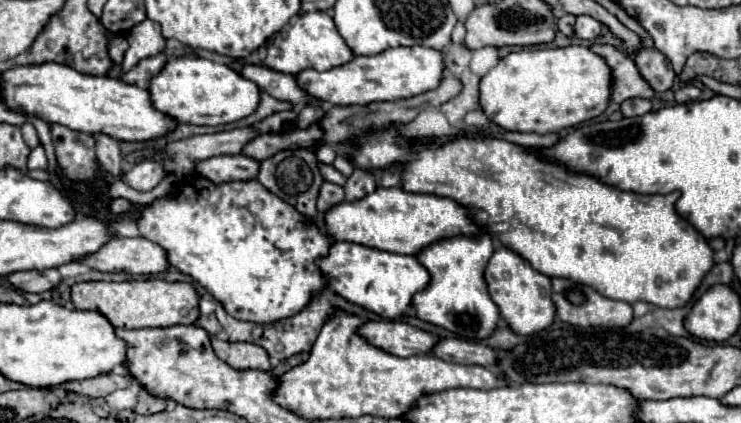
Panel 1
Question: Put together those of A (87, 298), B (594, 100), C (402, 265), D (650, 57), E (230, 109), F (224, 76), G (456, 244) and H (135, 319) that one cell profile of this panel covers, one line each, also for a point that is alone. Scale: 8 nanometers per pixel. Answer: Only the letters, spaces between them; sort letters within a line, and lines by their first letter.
A H
B
C
D
E F
G

